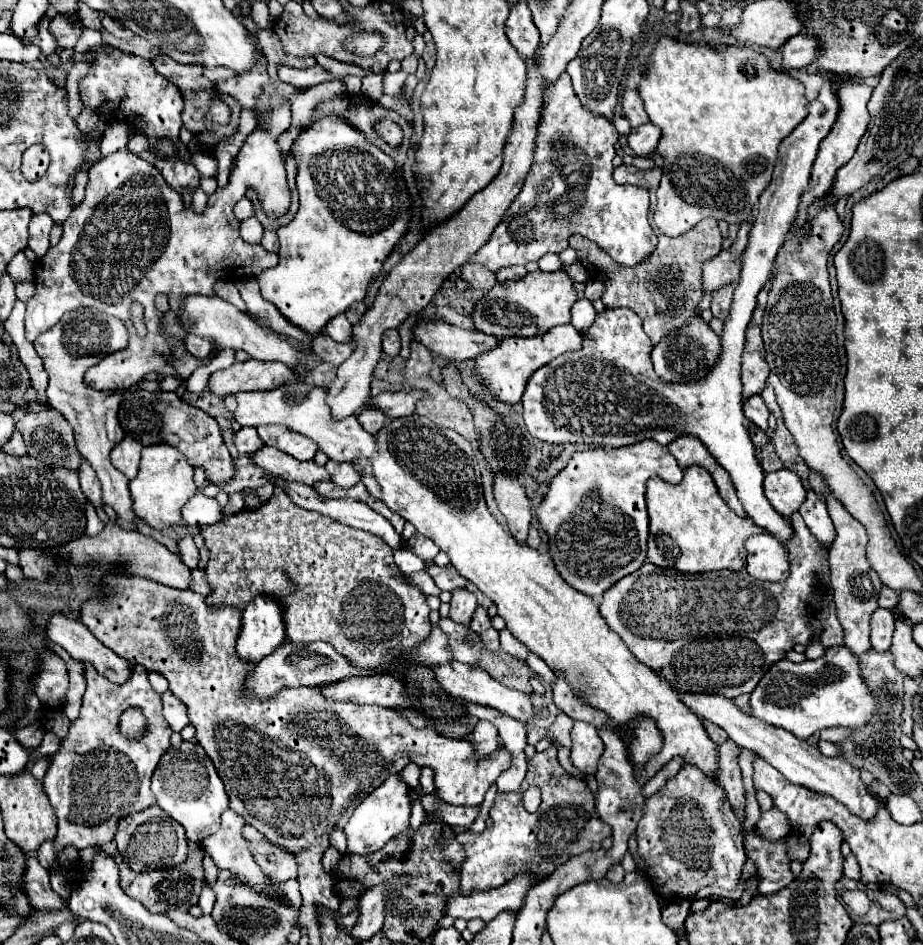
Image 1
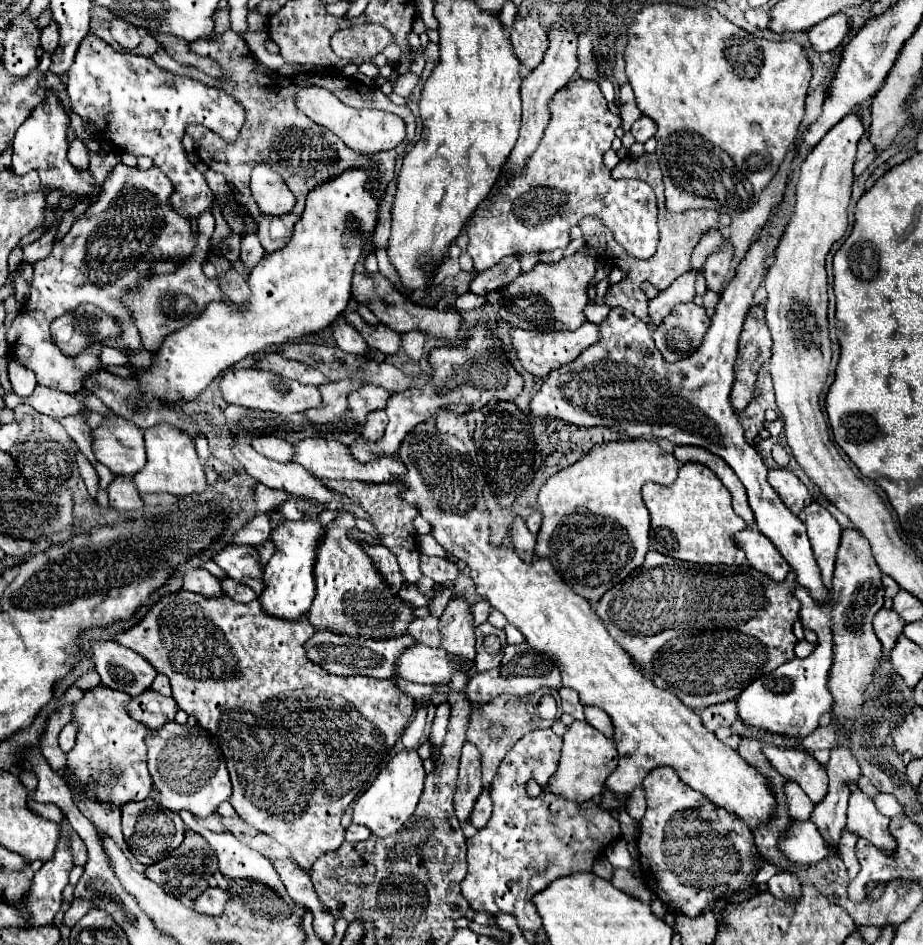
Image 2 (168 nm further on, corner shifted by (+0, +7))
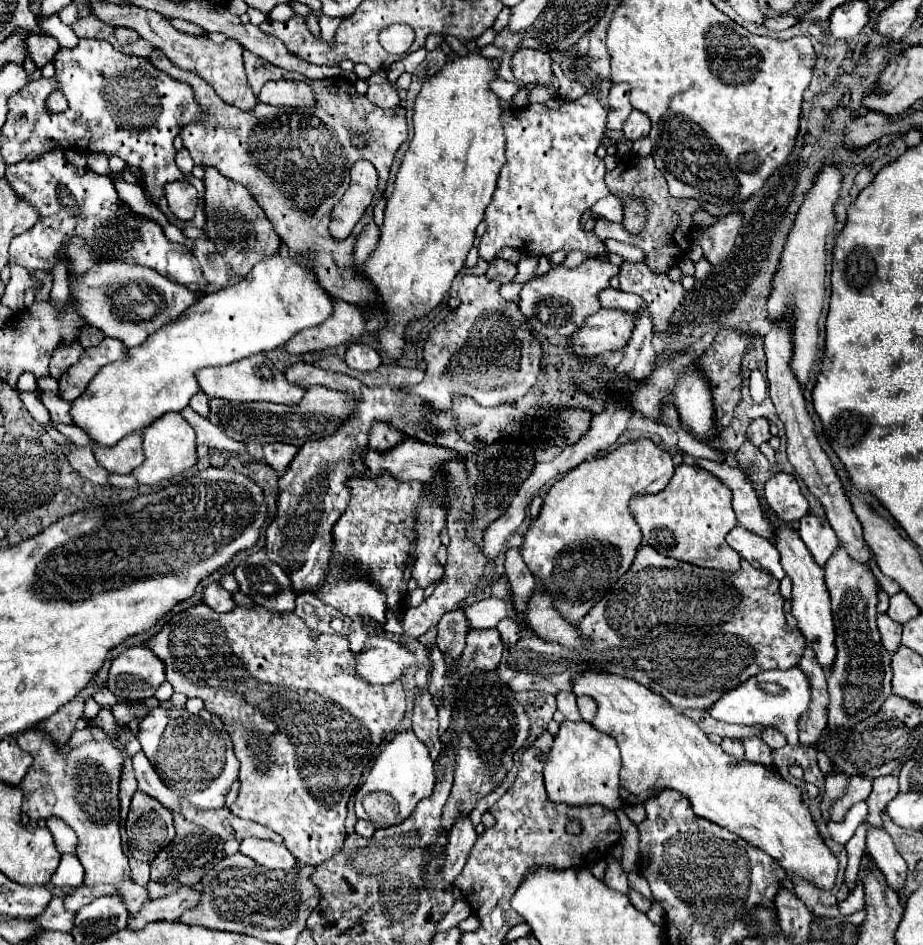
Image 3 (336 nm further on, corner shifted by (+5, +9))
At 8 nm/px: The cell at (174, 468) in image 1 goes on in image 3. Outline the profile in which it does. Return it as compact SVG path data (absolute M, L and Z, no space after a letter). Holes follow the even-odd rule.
M169 413L143 429L143 453L145 461L133 471L135 479L143 485L159 485L175 475L187 475L197 461L195 455L195 431L179 413Z

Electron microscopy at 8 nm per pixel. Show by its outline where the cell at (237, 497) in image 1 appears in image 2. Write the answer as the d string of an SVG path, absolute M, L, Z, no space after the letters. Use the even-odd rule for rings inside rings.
M116 477L108 487L108 499L110 507L118 511L130 511L130 509L142 509L144 501L140 499L134 483L130 477Z

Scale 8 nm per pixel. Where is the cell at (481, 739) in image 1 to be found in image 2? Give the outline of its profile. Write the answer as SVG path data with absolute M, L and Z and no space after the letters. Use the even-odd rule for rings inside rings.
M466 741L462 747L462 757L460 757L460 773L458 773L458 785L456 785L456 795L454 795L454 809L456 817L464 823L470 817L470 811L482 791L482 781L480 781L480 761L482 753L480 749Z

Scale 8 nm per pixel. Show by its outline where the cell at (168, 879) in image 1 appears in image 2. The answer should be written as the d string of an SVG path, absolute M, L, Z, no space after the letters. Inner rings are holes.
M186 829L186 837L184 837L184 843L174 849L174 853L170 853L166 859L146 867L144 875L158 883L166 893L170 895L176 895L176 897L198 897L198 893L204 893L206 887L208 887L208 877L218 869L218 863L216 863L216 857L214 857L214 851L210 849L210 845L202 839L202 835Z

